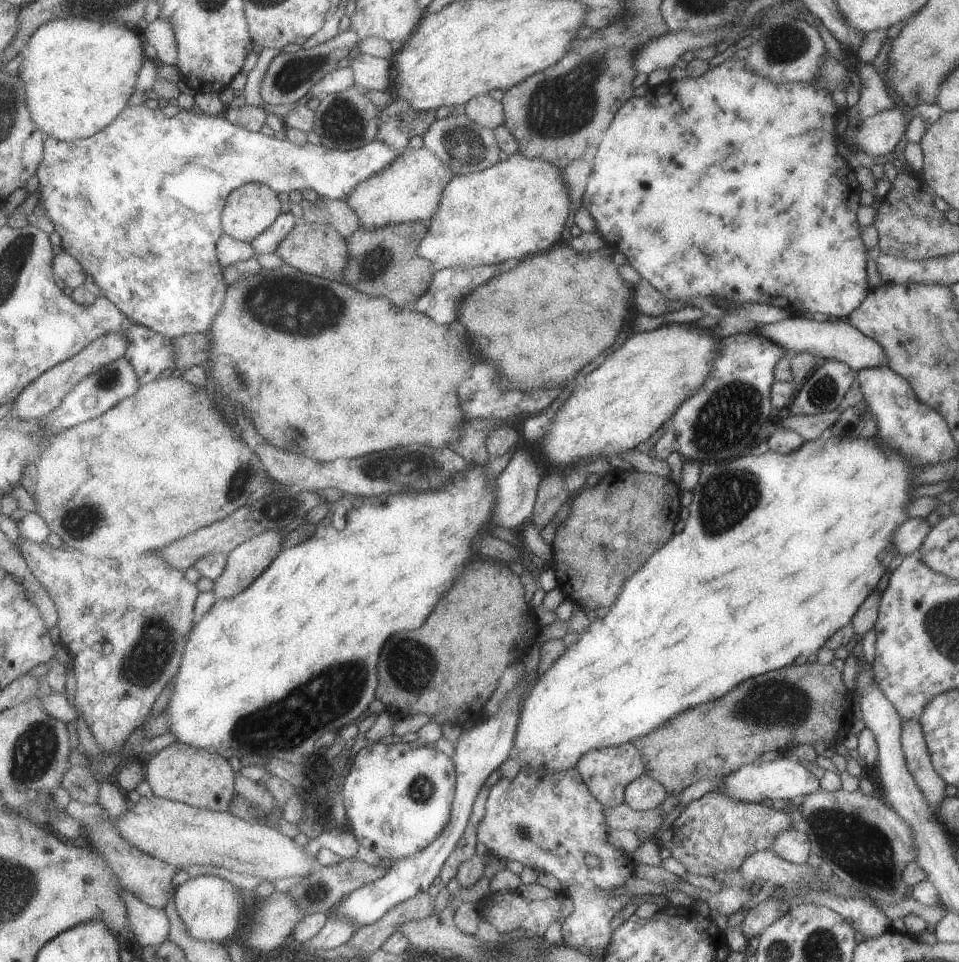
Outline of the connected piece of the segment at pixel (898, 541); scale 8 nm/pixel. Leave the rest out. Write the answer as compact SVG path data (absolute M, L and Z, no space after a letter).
M912 517L900 524L892 534L892 544L898 552L899 560L908 555L917 555L930 529L931 526L925 518Z

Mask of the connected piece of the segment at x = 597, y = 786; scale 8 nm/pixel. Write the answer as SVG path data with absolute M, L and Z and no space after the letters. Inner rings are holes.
M624 743L600 748L600 750L588 750L588 753L580 758L578 768L595 798L606 808L614 808L626 801L627 786L645 773L646 766L644 766L643 755L640 751L636 750L633 744Z

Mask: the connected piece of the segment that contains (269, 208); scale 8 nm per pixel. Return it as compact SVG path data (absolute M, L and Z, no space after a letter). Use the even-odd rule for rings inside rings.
M250 183L241 186L231 194L227 209L223 214L225 234L242 242L254 242L256 238L270 230L282 214L282 198L271 186Z

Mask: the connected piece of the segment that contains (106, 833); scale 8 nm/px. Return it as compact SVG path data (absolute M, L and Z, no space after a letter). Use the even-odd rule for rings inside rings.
M73 799L72 804L66 809L68 815L71 815L76 821L81 822L85 829L84 835L92 843L92 847L108 859L110 865L116 871L116 874L122 880L122 886L130 892L137 894L140 900L144 900L154 908L166 909L172 894L176 890L174 878L181 871L179 866L166 862L161 858L145 853L140 847L134 846L128 839L120 834L116 828L116 823L108 811L100 804L91 805L79 800Z

